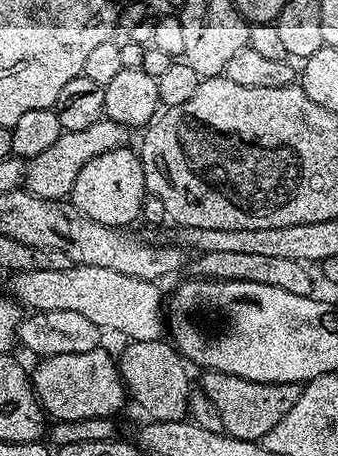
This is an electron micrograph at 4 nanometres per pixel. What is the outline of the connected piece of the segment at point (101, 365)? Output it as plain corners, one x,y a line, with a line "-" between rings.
105,348
89,352
70,352
67,355
42,357
37,367
32,367
31,381
41,407
50,419
91,420
113,418
127,402
124,381
121,378
118,359
109,355

